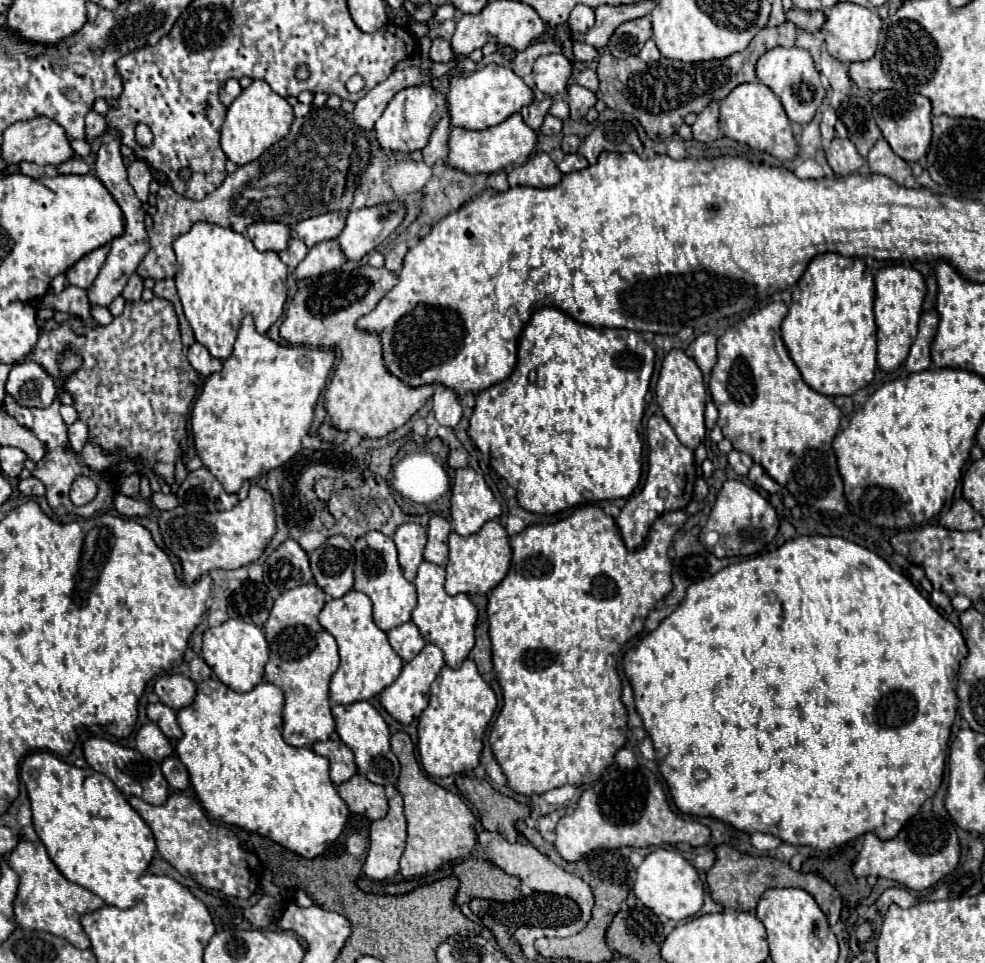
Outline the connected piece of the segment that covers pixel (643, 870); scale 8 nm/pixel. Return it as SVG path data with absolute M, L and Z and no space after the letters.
M665 848L653 850L637 868L637 882L633 886L633 892L657 916L669 920L691 918L701 910L705 896L704 884L697 870L677 850L665 850Z

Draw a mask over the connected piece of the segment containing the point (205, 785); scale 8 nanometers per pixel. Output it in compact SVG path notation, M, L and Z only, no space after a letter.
M209 678L197 684L195 702L177 712L183 738L175 750L189 770L191 784L201 806L213 820L267 836L303 858L317 858L327 844L339 838L345 828L349 808L329 778L327 758L315 754L311 748L295 748L283 740L283 706L283 690L271 682L261 682L253 690L239 694L217 678Z

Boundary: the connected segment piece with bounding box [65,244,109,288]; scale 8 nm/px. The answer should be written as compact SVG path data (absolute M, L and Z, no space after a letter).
M109 244L89 252L87 256L83 256L75 266L71 266L71 276L69 276L69 270L65 272L67 280L73 284L73 286L79 286L79 288L89 288L91 282L95 280L95 276L99 274L105 258L109 254Z

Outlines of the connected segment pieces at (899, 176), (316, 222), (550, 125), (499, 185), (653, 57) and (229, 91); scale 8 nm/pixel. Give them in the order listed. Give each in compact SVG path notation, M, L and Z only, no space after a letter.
M885 138L877 140L877 144L871 148L871 152L867 156L867 162L869 162L869 168L873 174L883 174L899 186L905 182L905 178L913 176L911 166L891 150L891 146L887 144Z
M327 212L327 214L321 214L321 216L301 220L293 230L297 232L297 236L307 246L315 246L315 244L319 244L323 240L337 238L343 228L345 228L343 216L339 216L337 212Z
M547 114L545 122L541 126L541 132L543 134L559 134L561 132L561 120L555 118L555 116L551 116L551 114Z
M497 172L497 174L489 174L487 176L487 186L489 188L495 188L495 190L509 190L509 184L507 184L507 174L505 172Z
M653 40L645 42L645 46L643 46L641 52L639 52L639 58L641 58L643 62L657 62L657 60L659 60L659 50L657 50L657 46L655 46Z
M229 80L229 82L225 84L225 88L223 88L223 94L219 94L219 98L223 96L223 104L225 104L225 106L231 106L231 102L233 102L241 92L243 92L243 88L239 86L239 82L237 82L237 80Z

